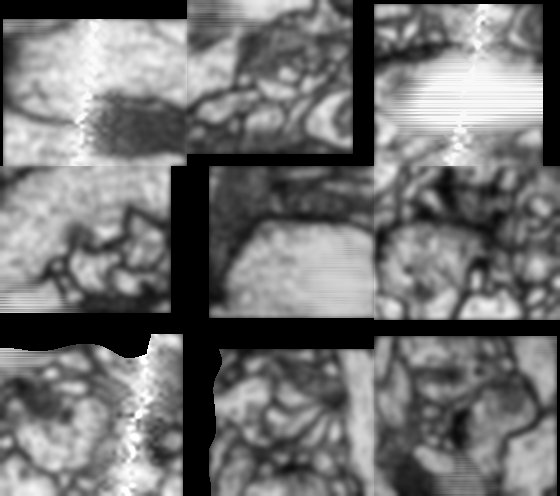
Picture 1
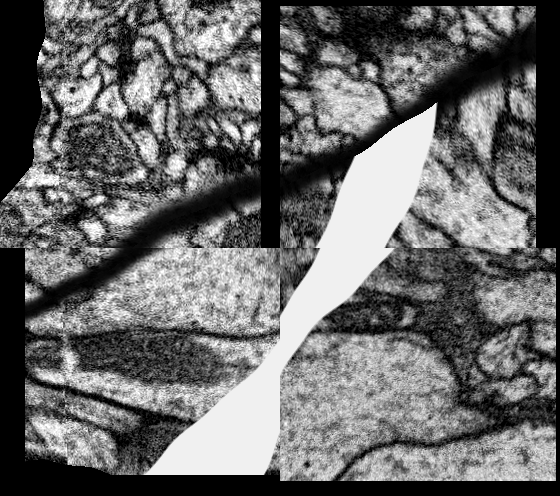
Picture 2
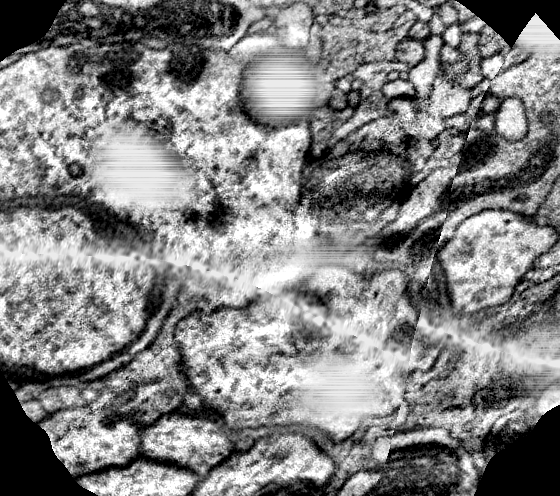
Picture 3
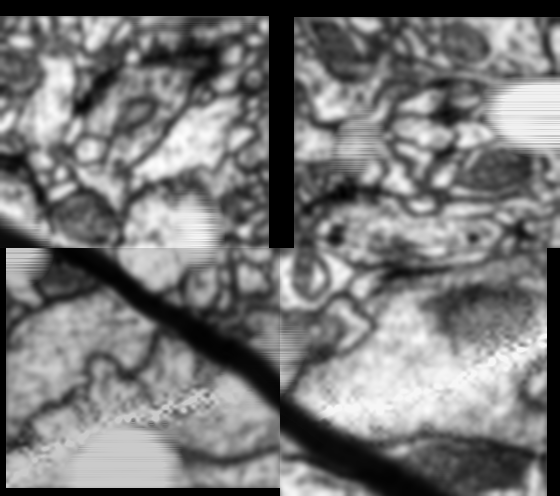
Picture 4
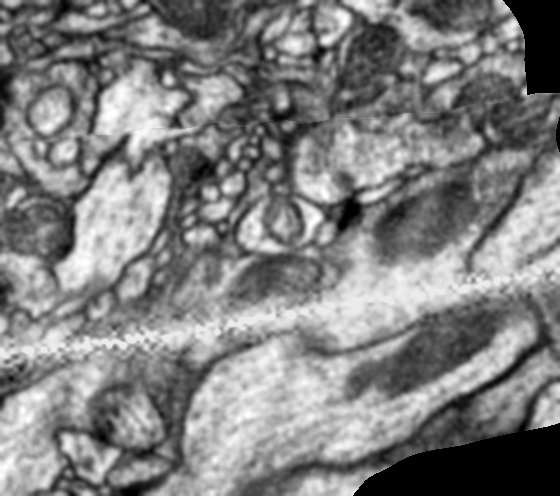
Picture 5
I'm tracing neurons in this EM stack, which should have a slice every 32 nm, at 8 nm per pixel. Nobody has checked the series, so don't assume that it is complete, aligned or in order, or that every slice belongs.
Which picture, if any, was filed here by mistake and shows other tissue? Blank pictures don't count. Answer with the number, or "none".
3

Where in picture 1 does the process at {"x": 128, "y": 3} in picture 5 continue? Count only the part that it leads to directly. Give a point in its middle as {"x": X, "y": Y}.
{"x": 546, "y": 209}

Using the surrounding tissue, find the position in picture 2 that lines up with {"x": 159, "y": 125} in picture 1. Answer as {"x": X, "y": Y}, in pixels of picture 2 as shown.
{"x": 126, "y": 348}

